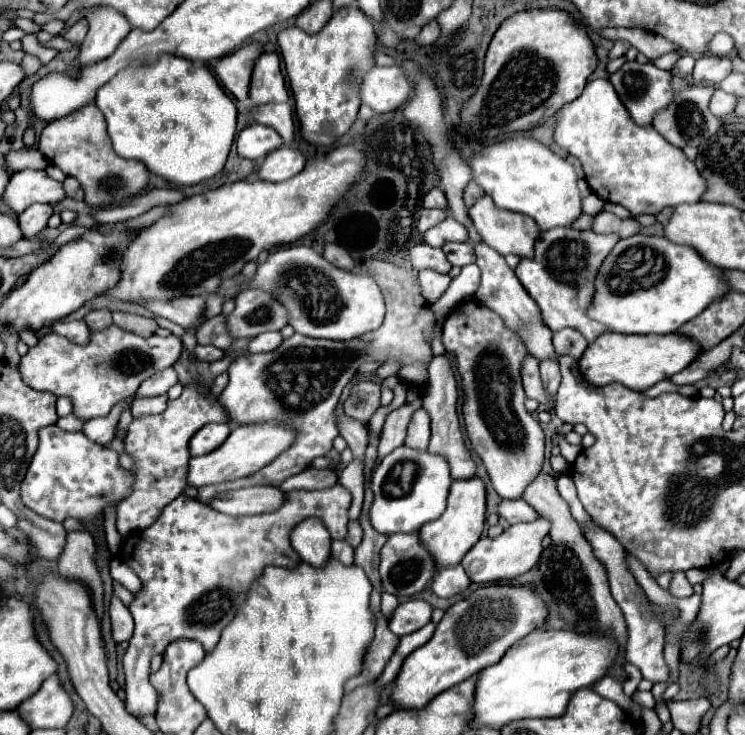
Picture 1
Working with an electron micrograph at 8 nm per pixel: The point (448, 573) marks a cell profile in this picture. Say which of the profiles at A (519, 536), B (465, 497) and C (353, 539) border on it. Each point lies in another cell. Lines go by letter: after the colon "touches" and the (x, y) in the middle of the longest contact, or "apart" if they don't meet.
A: touches (466, 572)
B: touches (449, 565)
C: apart

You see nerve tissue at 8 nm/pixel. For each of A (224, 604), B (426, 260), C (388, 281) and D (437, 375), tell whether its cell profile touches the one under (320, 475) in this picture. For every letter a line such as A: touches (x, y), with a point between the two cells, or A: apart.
A: touches (311, 489)
B: apart
C: touches (293, 474)
D: apart

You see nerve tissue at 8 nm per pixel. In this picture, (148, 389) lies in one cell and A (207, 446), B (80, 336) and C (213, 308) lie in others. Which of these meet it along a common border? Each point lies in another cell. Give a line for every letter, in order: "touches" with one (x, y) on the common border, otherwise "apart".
A: apart
B: apart
C: apart

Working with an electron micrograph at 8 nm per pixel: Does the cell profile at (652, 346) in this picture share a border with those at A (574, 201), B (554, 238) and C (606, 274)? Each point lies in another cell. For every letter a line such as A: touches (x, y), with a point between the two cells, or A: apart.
A: apart
B: touches (598, 336)
C: touches (642, 334)

